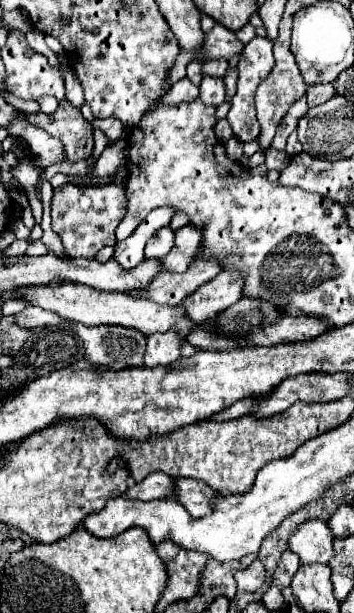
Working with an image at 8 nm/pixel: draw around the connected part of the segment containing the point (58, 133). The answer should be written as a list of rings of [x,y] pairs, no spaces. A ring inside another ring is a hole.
[[[63,99],[55,113],[29,113],[29,123],[47,131],[51,137],[57,137],[63,143],[65,159],[69,163],[91,159],[93,155],[93,125],[83,119],[81,111]]]

